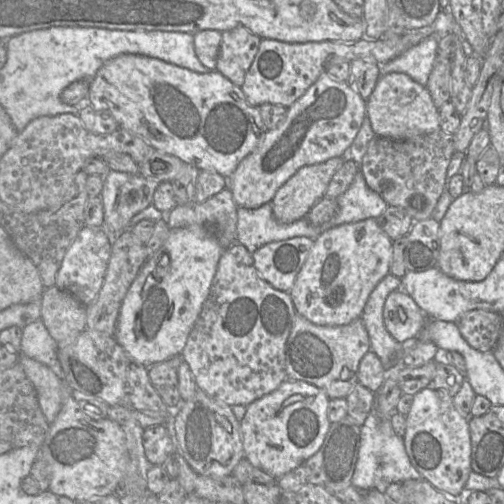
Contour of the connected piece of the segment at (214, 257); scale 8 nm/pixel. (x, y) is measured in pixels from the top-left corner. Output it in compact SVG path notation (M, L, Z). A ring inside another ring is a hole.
M199 225L170 229L161 248L149 257L131 284L117 318L114 338L136 362L149 368L174 356L181 356L188 336L208 298L224 250L216 237Z

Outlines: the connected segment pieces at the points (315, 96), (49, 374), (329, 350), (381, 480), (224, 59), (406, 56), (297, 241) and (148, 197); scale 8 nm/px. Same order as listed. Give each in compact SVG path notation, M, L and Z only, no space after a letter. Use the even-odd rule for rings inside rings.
M322 73L306 92L287 108L285 119L275 128L262 135L257 147L237 166L227 180L233 199L238 207L256 209L271 202L277 190L300 168L325 162L334 157L347 157L348 149L359 132L367 115L367 102L348 83Z
M25 355L19 356L19 363L33 384L40 408L47 422L51 424L62 407L62 385L64 383L62 376L45 364Z
M296 312L285 347L286 377L321 388L330 399L346 398L358 383L359 363L368 351L370 351L369 336L361 317L347 325L321 326L313 324Z
M373 408L361 426L360 446L351 484L361 492L377 489L384 493L391 483L402 483L407 480L424 480L413 467L406 453L403 437L395 434L391 419L380 418Z
M245 27L222 32L216 71L233 84L243 85L246 73L258 52L261 38Z
M428 36L400 56L385 64L378 64L380 76L392 72L404 73L426 86L437 57L438 41L436 36Z
M305 236L267 243L252 253L254 266L272 287L289 292L313 243Z
M110 170L103 177L100 194L103 227L113 234L128 229L131 218L153 203L154 192L160 183L140 174Z

